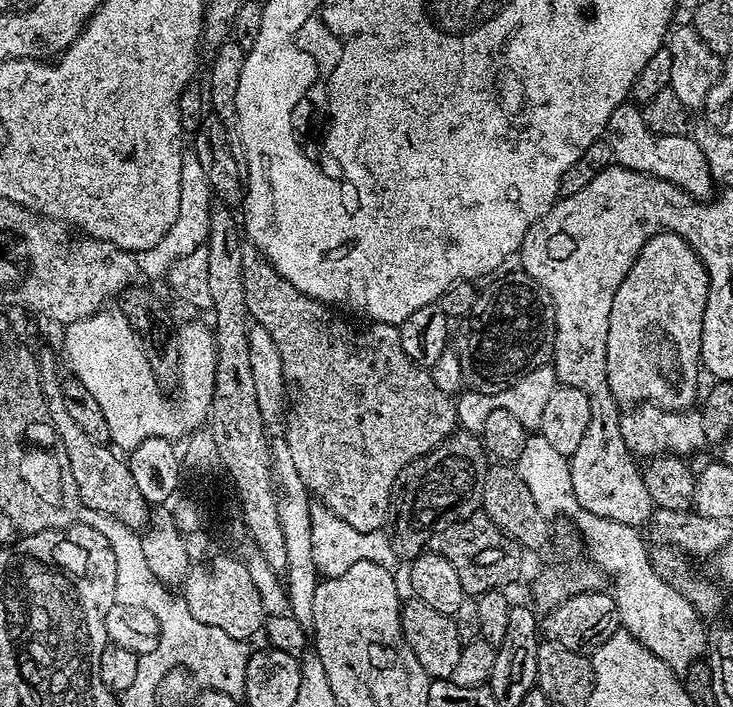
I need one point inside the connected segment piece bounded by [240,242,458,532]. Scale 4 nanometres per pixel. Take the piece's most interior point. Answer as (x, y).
(366, 410)

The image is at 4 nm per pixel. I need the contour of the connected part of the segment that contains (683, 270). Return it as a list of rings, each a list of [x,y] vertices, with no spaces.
[[[659,232],[642,246],[634,266],[626,274],[618,294],[614,294],[614,306],[610,306],[610,326],[606,334],[606,370],[608,385],[614,398],[624,406],[643,403],[665,408],[667,412],[683,412],[691,409],[701,395],[700,347],[704,311],[708,301],[708,271],[700,256],[678,234]]]

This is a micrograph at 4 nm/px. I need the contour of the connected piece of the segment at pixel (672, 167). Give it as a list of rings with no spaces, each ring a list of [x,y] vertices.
[[[625,102],[610,114],[606,129],[606,139],[612,151],[613,161],[621,168],[629,168],[647,176],[670,182],[684,192],[690,193],[695,200],[707,200],[713,195],[714,177],[706,160],[706,154],[700,148],[699,139],[691,135],[659,136],[646,126],[644,113],[635,103]]]

